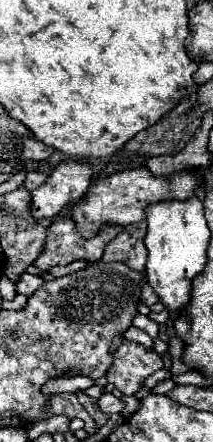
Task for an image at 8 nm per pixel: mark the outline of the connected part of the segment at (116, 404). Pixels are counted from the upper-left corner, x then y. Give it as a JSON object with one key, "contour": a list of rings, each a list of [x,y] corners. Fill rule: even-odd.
{"contour":[[[103,394],[99,398],[99,408],[107,414],[121,414],[125,410],[125,404],[123,404],[123,400],[115,398],[113,394]]]}

